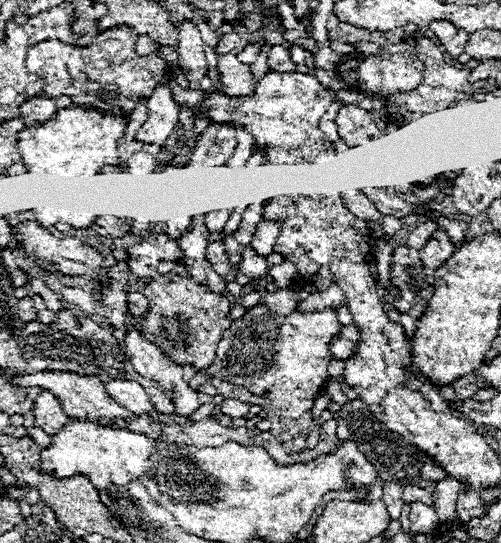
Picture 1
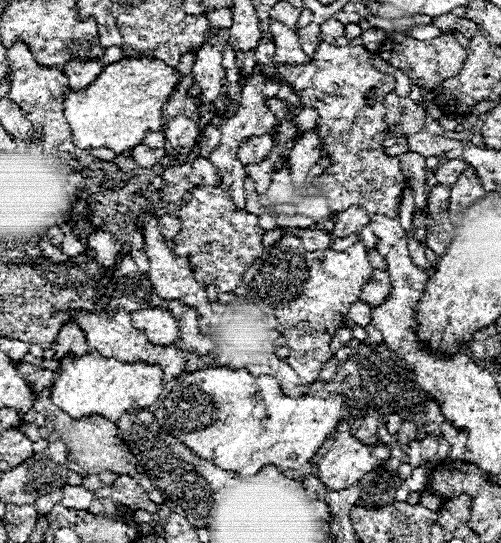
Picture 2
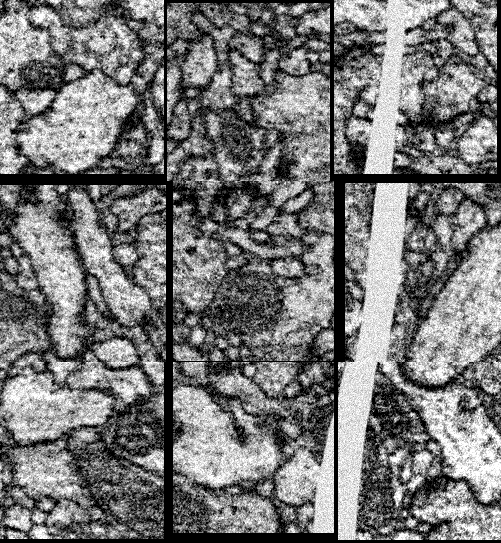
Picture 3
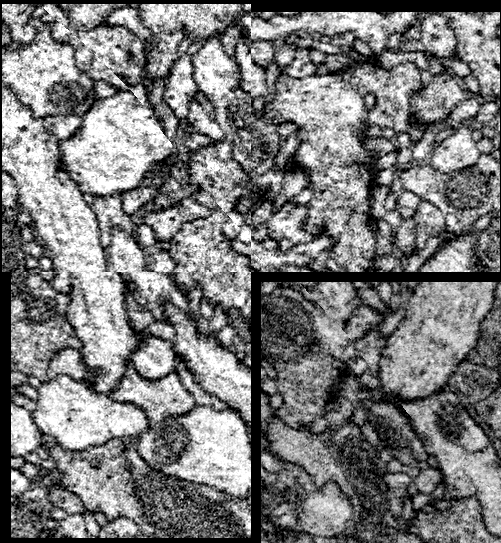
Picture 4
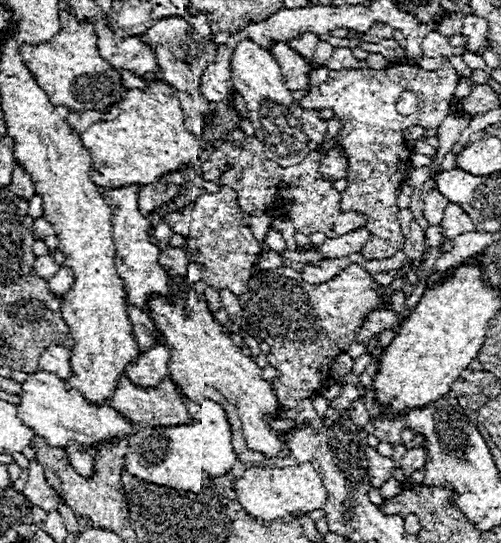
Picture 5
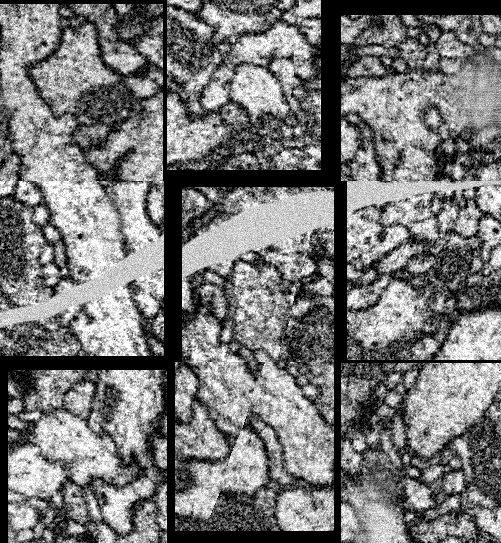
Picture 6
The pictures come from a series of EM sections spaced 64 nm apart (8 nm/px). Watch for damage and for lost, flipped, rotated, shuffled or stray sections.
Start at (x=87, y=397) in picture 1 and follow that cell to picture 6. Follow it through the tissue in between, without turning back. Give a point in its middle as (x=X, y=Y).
(x=201, y=440)

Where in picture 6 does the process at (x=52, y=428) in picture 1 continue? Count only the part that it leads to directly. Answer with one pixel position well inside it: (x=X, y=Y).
(x=78, y=401)

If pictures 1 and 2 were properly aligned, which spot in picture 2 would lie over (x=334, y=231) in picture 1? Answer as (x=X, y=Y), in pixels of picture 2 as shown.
(x=367, y=175)

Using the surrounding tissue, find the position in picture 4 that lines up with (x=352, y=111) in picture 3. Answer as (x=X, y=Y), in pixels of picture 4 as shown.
(x=355, y=122)

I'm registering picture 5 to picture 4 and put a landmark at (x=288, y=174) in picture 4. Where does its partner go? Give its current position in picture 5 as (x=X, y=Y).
(x=320, y=166)

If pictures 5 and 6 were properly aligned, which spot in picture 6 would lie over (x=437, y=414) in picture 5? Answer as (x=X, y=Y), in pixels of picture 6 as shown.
(x=473, y=439)

